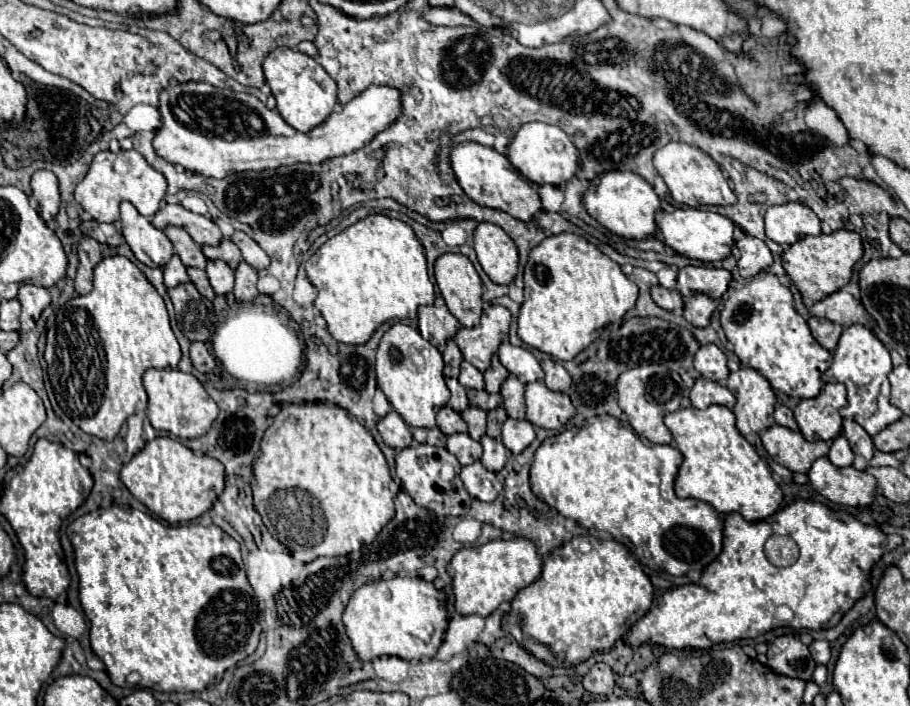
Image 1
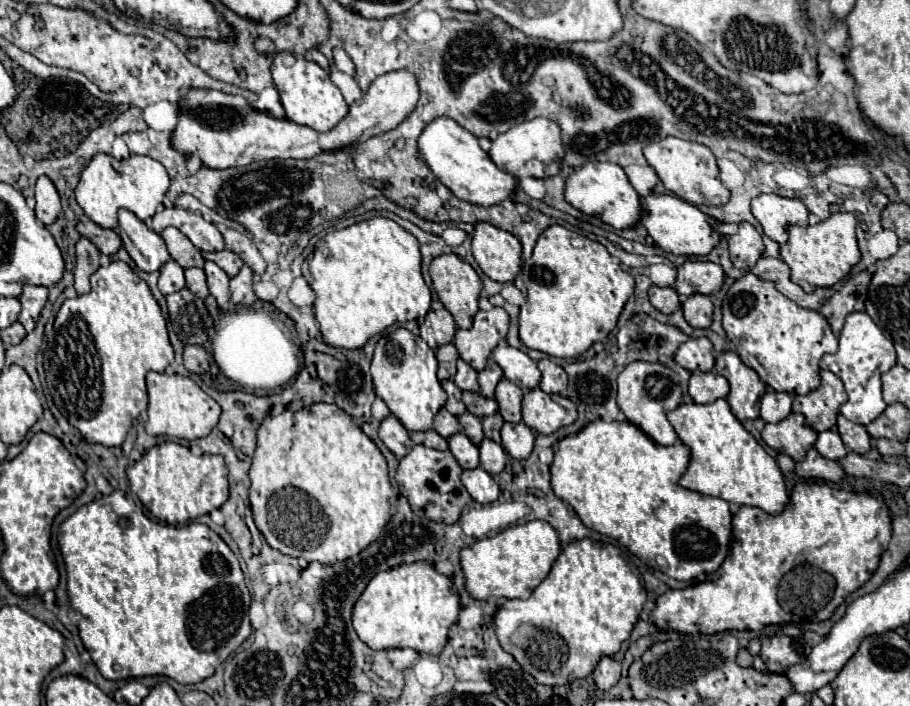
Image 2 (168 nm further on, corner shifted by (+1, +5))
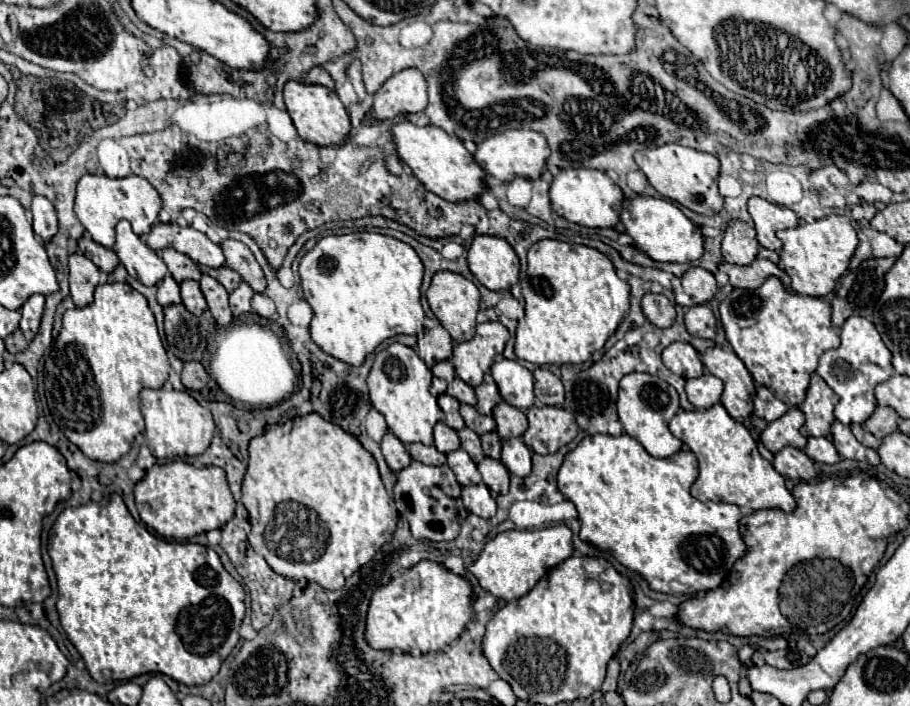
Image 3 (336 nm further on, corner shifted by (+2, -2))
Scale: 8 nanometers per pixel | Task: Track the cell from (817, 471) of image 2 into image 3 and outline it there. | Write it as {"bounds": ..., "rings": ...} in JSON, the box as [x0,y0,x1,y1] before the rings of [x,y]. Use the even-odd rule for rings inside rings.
{"bounds":[773,447,817,481],"rings":[[[783,447],[781,451],[777,451],[773,455],[773,463],[777,473],[781,473],[783,477],[791,477],[791,479],[801,479],[801,481],[809,481],[817,475],[813,461],[795,447]]]}

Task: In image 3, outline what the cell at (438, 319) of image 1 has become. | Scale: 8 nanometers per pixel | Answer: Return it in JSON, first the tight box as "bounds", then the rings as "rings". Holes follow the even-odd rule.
{"bounds":[417,325,453,367],"rings":[[[441,325],[433,329],[425,329],[425,333],[419,337],[417,355],[425,361],[427,367],[451,359],[451,351],[453,351],[453,339]]]}

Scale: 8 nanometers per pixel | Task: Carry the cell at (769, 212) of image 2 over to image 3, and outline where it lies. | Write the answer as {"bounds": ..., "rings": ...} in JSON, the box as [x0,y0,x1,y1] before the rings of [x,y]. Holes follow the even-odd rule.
{"bounds":[749,197,799,251],"rings":[[[761,197],[749,199],[749,215],[755,223],[757,241],[765,249],[773,249],[773,251],[781,251],[781,241],[777,239],[777,231],[799,225],[799,217],[791,209],[775,205]]]}

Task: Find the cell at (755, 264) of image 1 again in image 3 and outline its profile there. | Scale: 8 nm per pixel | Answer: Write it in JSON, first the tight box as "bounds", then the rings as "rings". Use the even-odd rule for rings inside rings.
{"bounds":[721,219,757,265],"rings":[[[741,219],[729,221],[725,229],[725,237],[721,241],[723,259],[735,265],[749,265],[757,257],[757,237],[753,223],[745,223]]]}

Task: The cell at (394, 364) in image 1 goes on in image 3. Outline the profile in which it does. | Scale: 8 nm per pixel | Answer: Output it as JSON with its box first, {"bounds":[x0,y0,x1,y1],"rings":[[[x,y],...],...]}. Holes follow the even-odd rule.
{"bounds":[367,343,445,445],"rings":[[[391,343],[387,349],[379,351],[371,373],[367,377],[371,405],[385,417],[391,433],[405,445],[411,443],[433,443],[433,425],[443,421],[445,415],[437,405],[437,399],[429,393],[431,371],[419,359],[419,355],[401,343]]]}

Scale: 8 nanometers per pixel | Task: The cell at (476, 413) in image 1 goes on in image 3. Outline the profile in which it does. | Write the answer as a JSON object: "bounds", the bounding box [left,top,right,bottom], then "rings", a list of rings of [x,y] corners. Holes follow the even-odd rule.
{"bounds":[459,427,485,463],"rings":[[[463,427],[459,431],[459,439],[461,439],[461,449],[465,449],[475,463],[481,463],[481,459],[485,459],[479,435],[475,431],[471,431],[469,427]]]}

